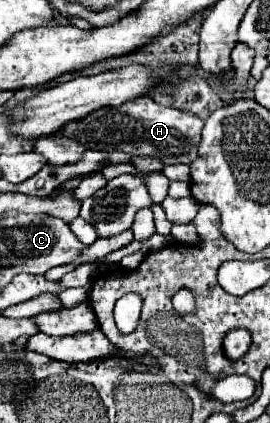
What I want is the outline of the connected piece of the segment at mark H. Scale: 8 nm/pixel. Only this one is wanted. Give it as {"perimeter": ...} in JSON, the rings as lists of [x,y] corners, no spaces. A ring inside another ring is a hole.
{"perimeter":[[[149,96],[135,98],[131,102],[125,102],[123,106],[105,106],[101,110],[95,110],[87,114],[85,118],[73,120],[67,126],[63,126],[59,132],[51,134],[49,138],[75,138],[79,144],[89,146],[91,150],[119,150],[127,154],[149,154],[161,158],[165,164],[191,164],[197,154],[199,134],[203,130],[203,120],[195,114],[161,106],[153,102]]]}

